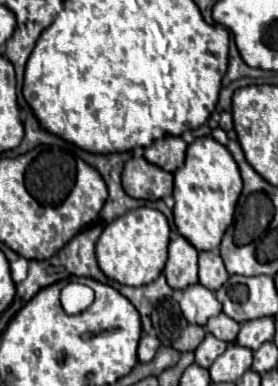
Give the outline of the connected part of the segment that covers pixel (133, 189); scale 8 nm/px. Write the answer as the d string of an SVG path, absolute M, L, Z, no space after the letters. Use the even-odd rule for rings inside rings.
M132 157L124 165L122 187L134 199L156 201L172 195L172 173L148 163L144 157Z

